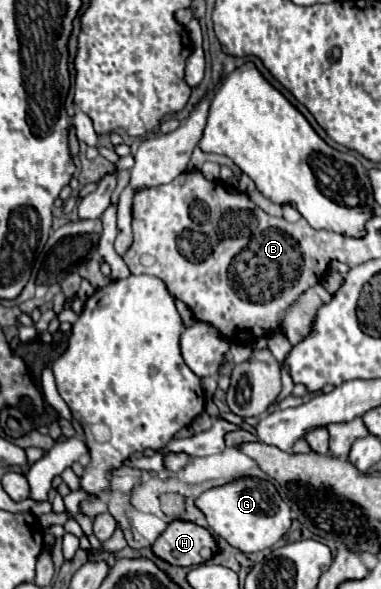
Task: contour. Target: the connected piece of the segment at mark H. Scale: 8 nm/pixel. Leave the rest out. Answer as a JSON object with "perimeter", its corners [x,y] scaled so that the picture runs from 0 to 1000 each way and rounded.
{"perimeter":[[[454,883],[402,920],[402,937],[459,961],[517,961],[554,951],[575,930],[543,896],[491,883]]]}

